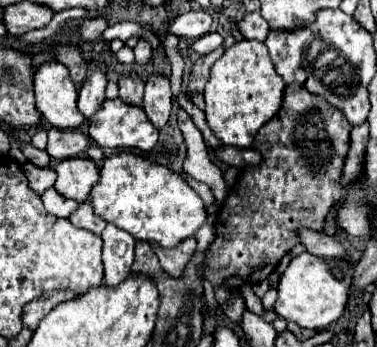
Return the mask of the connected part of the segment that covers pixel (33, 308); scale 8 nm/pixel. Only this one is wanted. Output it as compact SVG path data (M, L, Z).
M54 290L52 294L44 294L40 300L32 300L28 302L28 306L24 306L22 312L22 322L24 326L28 326L30 330L36 330L38 322L60 302L64 300L72 300L76 298L76 294L72 294L72 290Z

